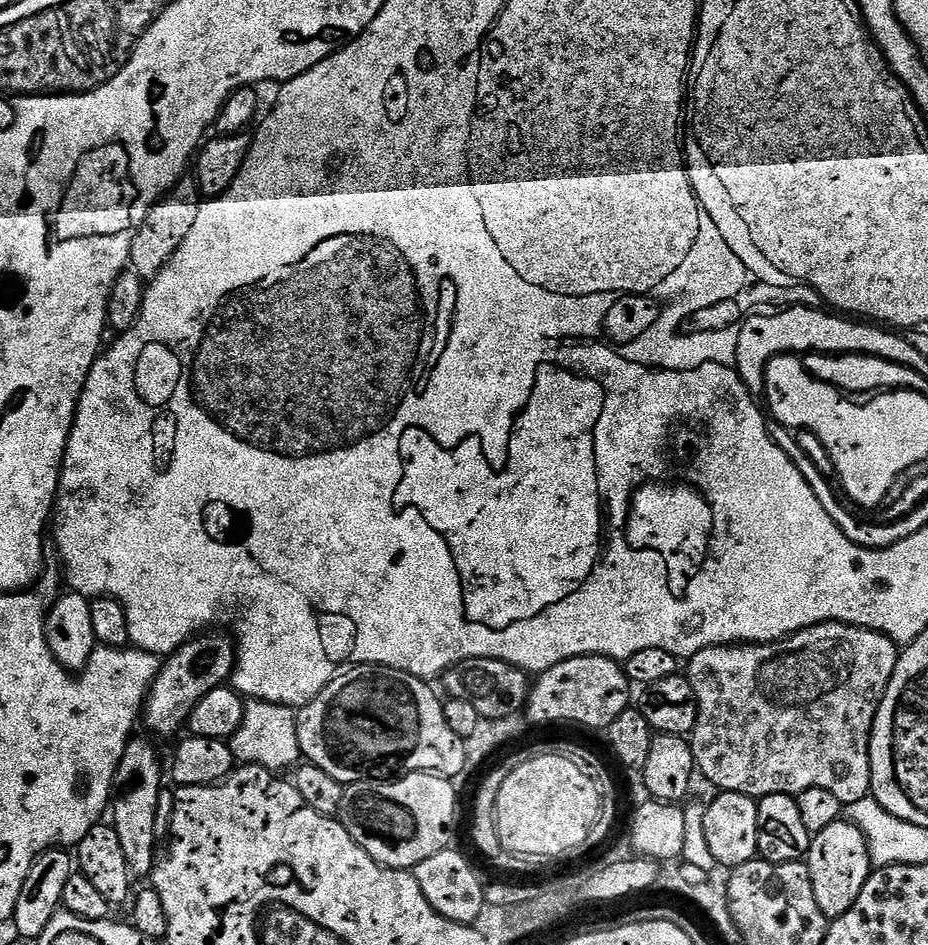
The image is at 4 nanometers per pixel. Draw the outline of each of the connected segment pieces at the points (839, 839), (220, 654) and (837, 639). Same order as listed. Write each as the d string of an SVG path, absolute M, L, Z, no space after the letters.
M844 818L835 820L830 826L826 826L826 830L813 835L806 863L814 886L814 898L818 898L820 915L824 918L846 914L846 910L854 906L858 894L862 894L862 886L866 886L869 876L874 871L868 853L868 843L862 830L858 830L858 826Z
M201 634L189 640L161 663L160 672L148 691L148 699L142 709L143 727L145 724L153 732L153 737L172 736L179 728L183 729L194 706L198 706L198 702L202 702L202 698L210 694L210 690L229 683L232 670L236 667L233 637L208 635L212 634Z
M833 620L828 624L815 624L803 628L793 636L787 636L785 640L776 640L773 644L719 644L694 654L687 661L686 675L690 686L694 686L694 698L698 702L698 718L690 743L699 775L704 775L720 792L737 792L753 798L770 794L797 797L806 790L817 788L830 790L830 794L834 794L834 798L838 798L841 805L858 802L872 791L872 767L868 747L872 741L874 718L896 669L897 659L898 646L889 636L883 636L882 633L869 628L855 628L853 624L839 624Z

